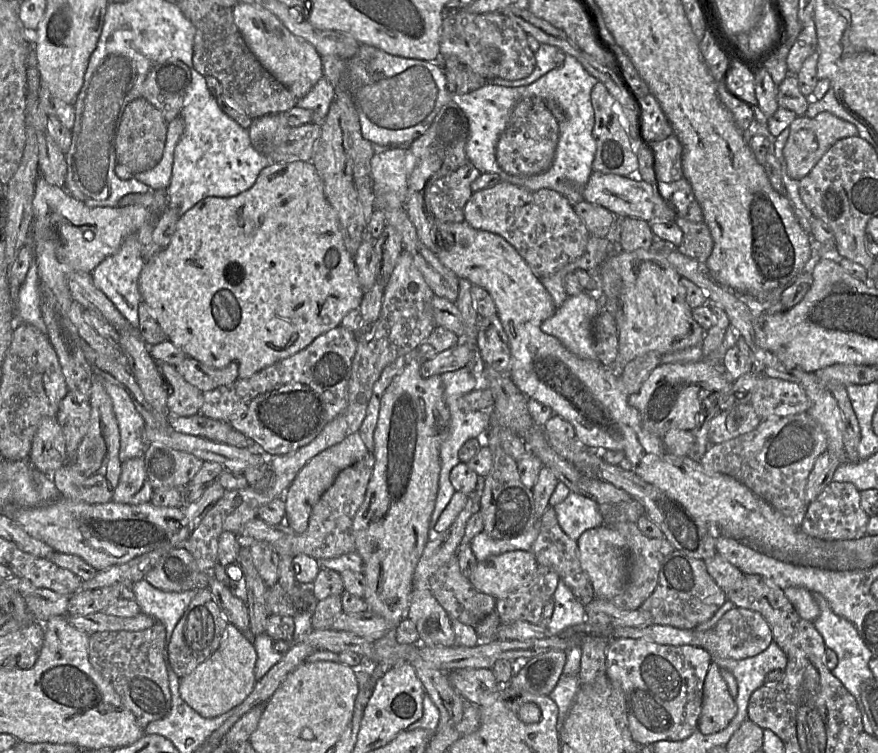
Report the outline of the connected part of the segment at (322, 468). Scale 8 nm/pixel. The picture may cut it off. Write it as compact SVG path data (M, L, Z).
M357 431L349 435L342 442L325 449L310 459L297 473L283 495L286 527L295 534L305 532L313 506L319 501L322 494L333 484L339 472L362 460L369 452Z

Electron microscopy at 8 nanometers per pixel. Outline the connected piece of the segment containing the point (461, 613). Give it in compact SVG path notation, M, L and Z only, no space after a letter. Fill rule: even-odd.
M457 554L441 566L429 579L432 595L447 612L451 619L457 646L474 647L480 643L474 626L478 624L496 607L496 599L477 591L460 570Z

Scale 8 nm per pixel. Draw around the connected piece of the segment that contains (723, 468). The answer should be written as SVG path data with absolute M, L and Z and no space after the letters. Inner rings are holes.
M803 412L764 419L751 432L725 442L710 444L699 462L709 471L729 475L743 483L790 522L800 527L809 504L805 495L808 475L817 457L826 450L827 436L821 425L808 412Z

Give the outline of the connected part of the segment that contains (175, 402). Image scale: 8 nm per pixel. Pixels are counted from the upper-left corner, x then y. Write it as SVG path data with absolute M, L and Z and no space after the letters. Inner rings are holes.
M158 362L161 374L170 389L167 398L169 416L188 417L199 413L202 394L198 388L188 383L177 371L176 366Z

